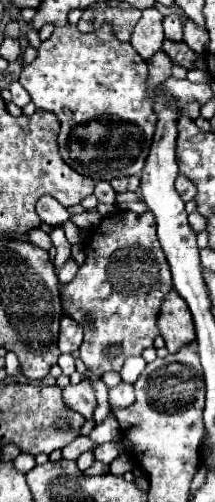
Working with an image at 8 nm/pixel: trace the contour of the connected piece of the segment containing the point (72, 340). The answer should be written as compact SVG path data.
M67 314L61 318L61 332L59 332L59 350L61 352L75 352L79 350L83 342L83 326L79 322L73 322Z

